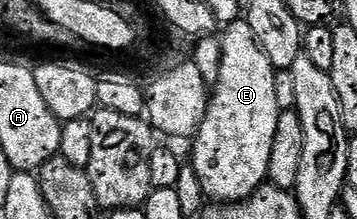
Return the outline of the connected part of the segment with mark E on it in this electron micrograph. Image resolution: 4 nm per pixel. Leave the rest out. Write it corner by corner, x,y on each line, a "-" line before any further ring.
239,17
234,23
225,24
223,31
220,35
222,60
218,82
213,84
212,94
206,105
206,116
198,126
198,134
192,139
192,144
194,143
192,166
200,177
203,192
211,200
220,203
241,203
268,179
268,157
272,157
272,137
276,137
279,113
274,80
276,69
268,61
264,49
256,41
256,33
252,33
252,25
248,25
245,18

